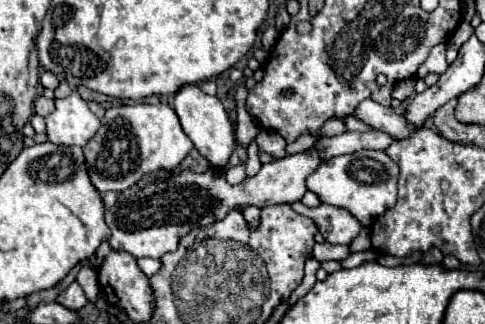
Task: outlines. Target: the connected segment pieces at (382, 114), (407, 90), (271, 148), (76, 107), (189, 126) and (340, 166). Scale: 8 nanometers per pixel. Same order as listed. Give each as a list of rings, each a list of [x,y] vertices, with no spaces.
[[[373,100],[359,102],[357,108],[353,110],[353,116],[359,118],[361,122],[365,122],[367,126],[371,126],[373,130],[395,134],[397,140],[409,138],[411,134],[415,134],[415,130],[419,130],[417,126],[407,126],[407,122],[403,122],[403,118],[399,118],[399,114],[395,114],[391,108],[381,106]]]
[[[407,78],[407,80],[401,80],[397,82],[397,86],[393,88],[393,98],[397,100],[407,100],[411,94],[415,92],[415,78]]]
[[[261,130],[261,132],[257,134],[257,144],[259,144],[259,148],[261,148],[263,152],[269,152],[269,154],[275,156],[275,158],[287,156],[287,154],[285,154],[285,140],[283,140],[283,136],[277,134],[277,132]]]
[[[77,92],[63,100],[55,100],[55,106],[57,110],[45,116],[47,136],[51,142],[63,146],[85,146],[99,130],[99,118]]]
[[[183,84],[173,98],[173,106],[175,112],[179,116],[179,120],[183,122],[183,132],[193,140],[195,148],[217,168],[225,166],[229,162],[231,150],[235,146],[235,136],[233,136],[233,124],[223,108],[223,104],[219,102],[217,96],[209,96],[205,94],[197,84]]]
[[[361,150],[345,156],[325,160],[309,178],[307,188],[315,192],[321,202],[349,210],[363,226],[371,226],[377,216],[385,214],[397,202],[399,166],[385,154],[375,150]]]

